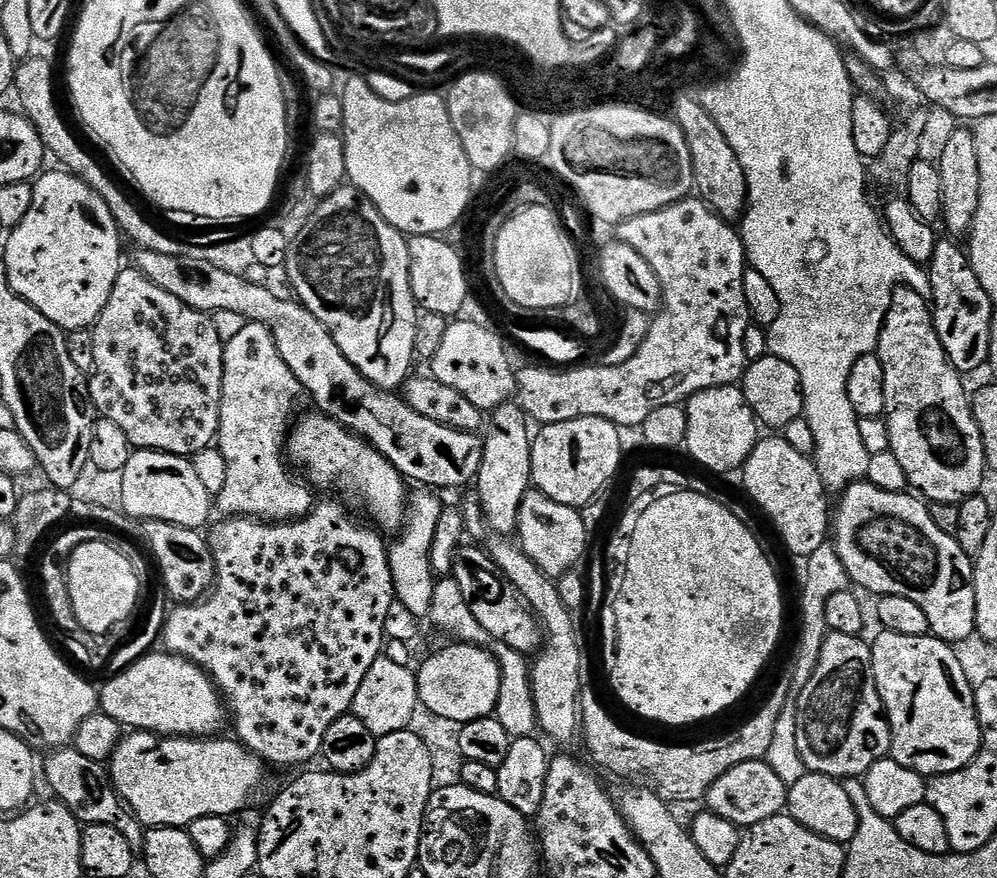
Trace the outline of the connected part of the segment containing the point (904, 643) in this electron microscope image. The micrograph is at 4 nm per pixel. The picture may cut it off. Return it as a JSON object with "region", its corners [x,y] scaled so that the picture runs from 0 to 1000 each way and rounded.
{"region":[[[882,719],[873,738],[871,753],[872,773],[879,778],[883,787],[883,797],[887,801],[886,814],[889,817],[889,829],[895,833],[895,844],[890,844],[893,864],[901,872],[909,872],[922,879],[927,886],[945,883],[967,874],[974,868],[982,850],[982,836],[975,829],[973,806],[968,794],[964,793],[958,778],[951,768],[943,745],[944,732],[935,723],[905,723],[900,720]]]}

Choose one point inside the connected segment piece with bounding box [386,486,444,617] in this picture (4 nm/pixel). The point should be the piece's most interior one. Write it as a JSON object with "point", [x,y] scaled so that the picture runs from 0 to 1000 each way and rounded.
{"point":[414,661]}

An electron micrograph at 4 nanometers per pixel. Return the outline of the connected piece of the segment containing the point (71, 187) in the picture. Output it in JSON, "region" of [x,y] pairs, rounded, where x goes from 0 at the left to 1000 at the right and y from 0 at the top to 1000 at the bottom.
{"region":[[[67,194],[41,195],[31,211],[32,229],[15,260],[7,265],[2,303],[8,313],[8,325],[34,353],[41,355],[50,367],[62,376],[87,375],[106,349],[116,313],[122,308],[120,301],[120,273],[122,265],[116,259],[116,249],[110,244],[106,230]]]}

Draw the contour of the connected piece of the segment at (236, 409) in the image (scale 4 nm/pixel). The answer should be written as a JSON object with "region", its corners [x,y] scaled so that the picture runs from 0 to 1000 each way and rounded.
{"region":[[[252,367],[244,371],[246,374],[239,375],[223,392],[219,510],[221,506],[221,519],[225,523],[225,552],[221,556],[221,566],[218,569],[216,566],[215,574],[229,590],[264,590],[269,595],[279,595],[292,589],[296,584],[293,582],[305,569],[304,563],[297,560],[297,551],[289,539],[290,530],[283,518],[287,491],[291,485],[289,473],[293,469],[293,445],[298,445],[299,438],[295,426],[291,426],[288,417],[281,413],[268,374]]]}

